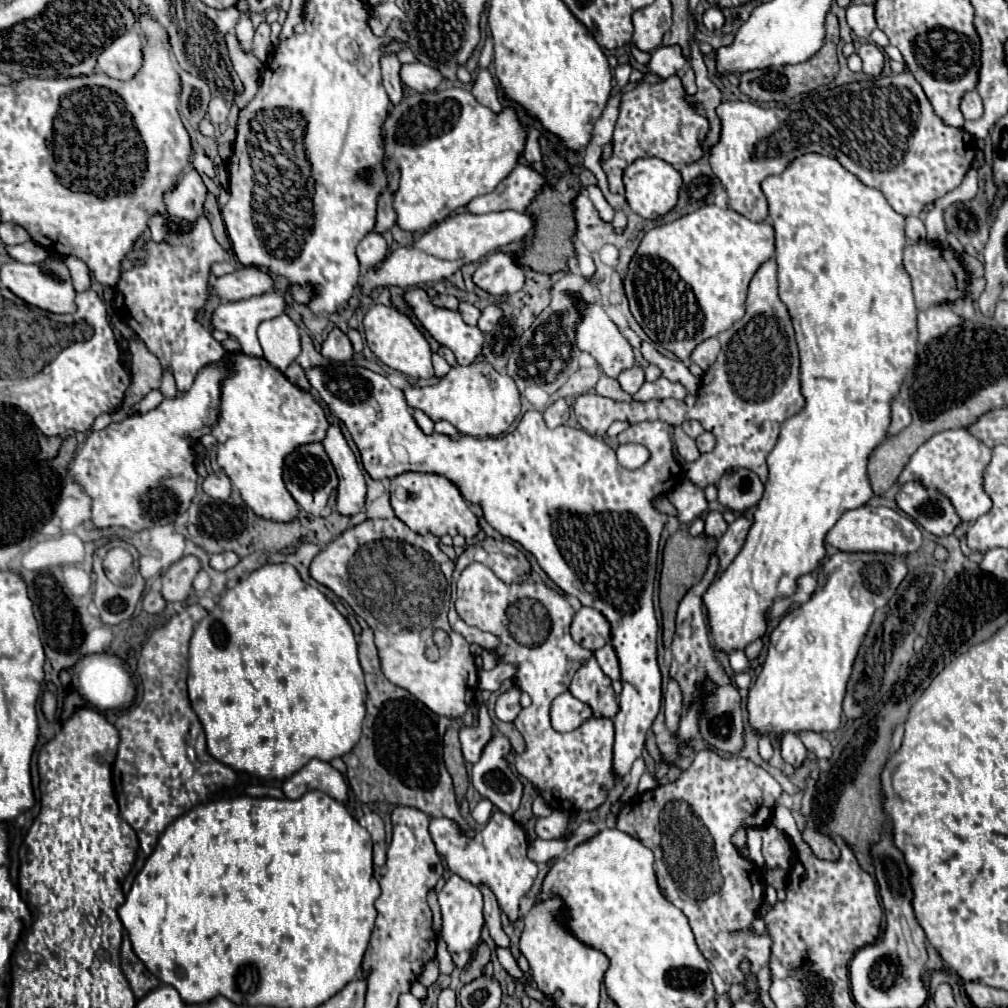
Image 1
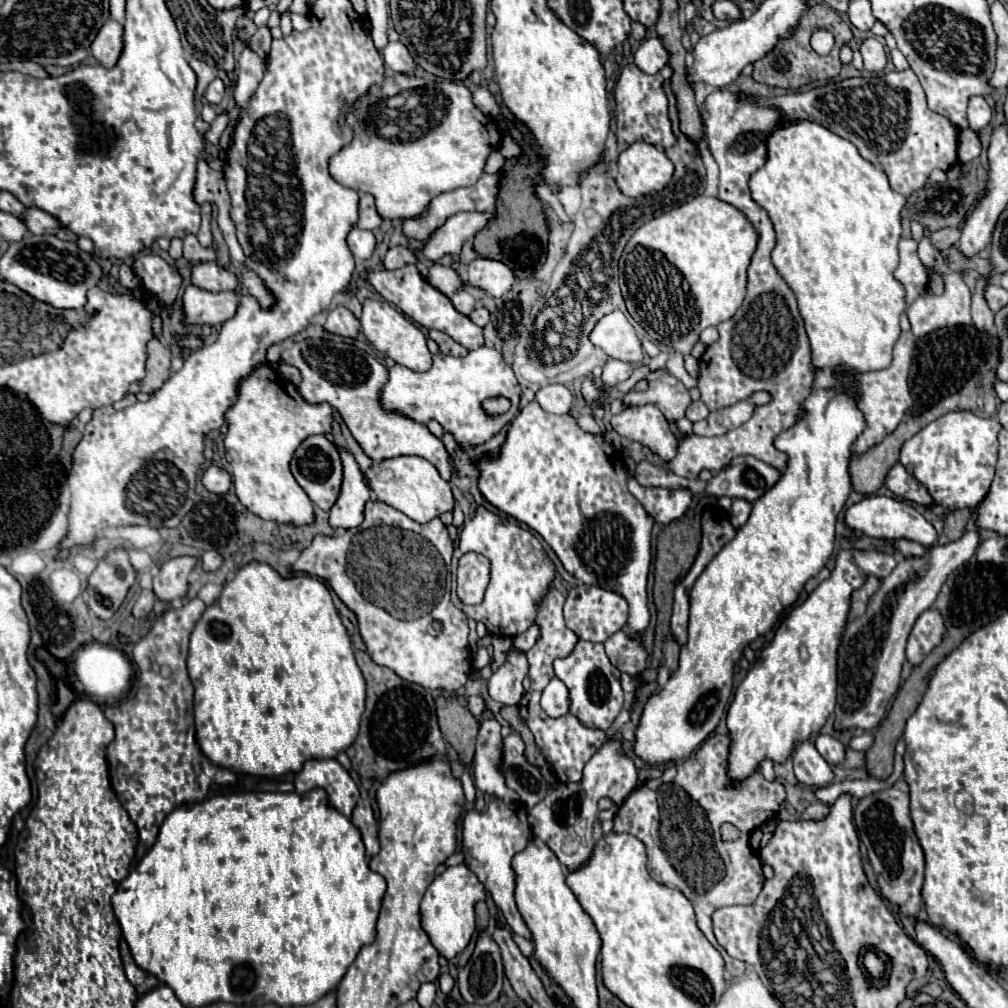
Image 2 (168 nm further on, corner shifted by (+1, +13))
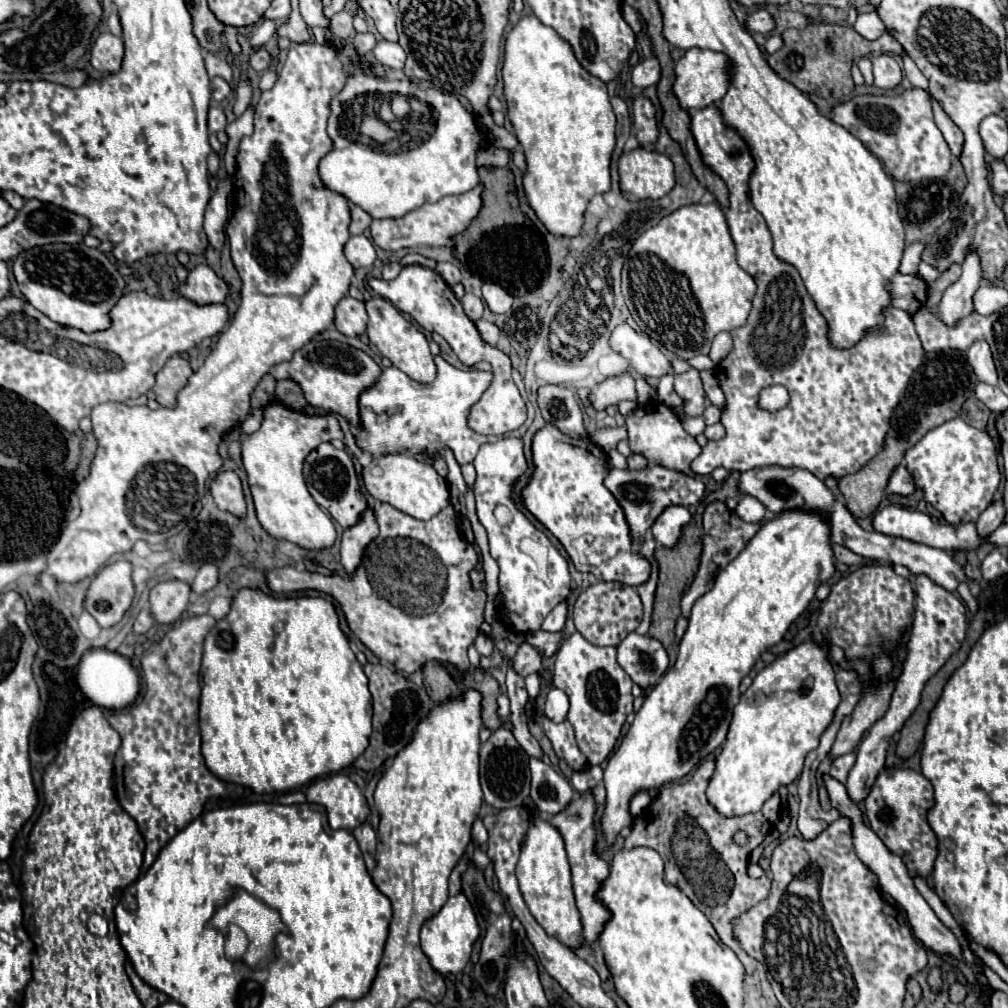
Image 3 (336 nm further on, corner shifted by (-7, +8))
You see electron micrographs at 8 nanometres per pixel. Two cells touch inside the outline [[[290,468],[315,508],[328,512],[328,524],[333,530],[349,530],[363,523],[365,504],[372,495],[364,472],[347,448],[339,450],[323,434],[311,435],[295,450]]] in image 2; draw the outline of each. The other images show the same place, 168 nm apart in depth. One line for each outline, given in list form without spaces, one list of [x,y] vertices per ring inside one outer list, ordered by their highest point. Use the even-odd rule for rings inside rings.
[[[323,434],[307,437],[299,445],[299,448],[295,450],[290,468],[295,481],[307,493],[315,508],[319,508],[322,512],[328,512],[333,508],[341,493],[343,481],[343,465],[340,450],[334,442],[329,441]]]
[[[347,448],[340,450],[343,465],[343,481],[339,498],[328,511],[328,524],[333,530],[349,530],[364,521],[365,504],[369,502],[370,488],[364,472]]]

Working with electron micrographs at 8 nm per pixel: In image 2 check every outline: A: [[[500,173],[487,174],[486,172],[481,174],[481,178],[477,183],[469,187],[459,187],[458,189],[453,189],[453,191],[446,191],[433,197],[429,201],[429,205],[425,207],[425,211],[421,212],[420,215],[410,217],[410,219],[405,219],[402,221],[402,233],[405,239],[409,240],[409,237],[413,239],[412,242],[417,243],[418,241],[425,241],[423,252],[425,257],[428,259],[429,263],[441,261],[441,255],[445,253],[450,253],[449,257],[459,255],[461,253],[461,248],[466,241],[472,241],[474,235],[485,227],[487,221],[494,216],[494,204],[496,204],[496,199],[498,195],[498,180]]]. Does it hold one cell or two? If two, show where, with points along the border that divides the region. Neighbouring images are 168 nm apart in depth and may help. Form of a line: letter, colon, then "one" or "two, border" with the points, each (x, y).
A: two, border (493, 210), (456, 212), (426, 242)

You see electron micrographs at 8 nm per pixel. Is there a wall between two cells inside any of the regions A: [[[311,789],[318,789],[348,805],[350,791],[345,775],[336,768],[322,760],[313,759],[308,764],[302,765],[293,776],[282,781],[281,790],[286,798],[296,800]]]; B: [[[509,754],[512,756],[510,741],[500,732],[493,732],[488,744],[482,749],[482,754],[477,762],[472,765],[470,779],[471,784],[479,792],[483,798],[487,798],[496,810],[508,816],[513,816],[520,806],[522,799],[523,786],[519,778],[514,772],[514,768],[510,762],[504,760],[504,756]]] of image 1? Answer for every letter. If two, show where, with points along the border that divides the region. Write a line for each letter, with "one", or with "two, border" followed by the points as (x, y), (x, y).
A: one
B: one

